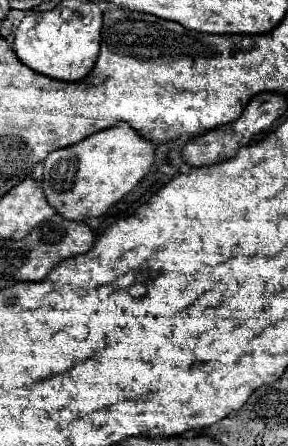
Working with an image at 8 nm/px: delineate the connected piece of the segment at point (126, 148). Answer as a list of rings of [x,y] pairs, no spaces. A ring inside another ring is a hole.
[[[120,124],[78,144],[50,152],[44,160],[44,194],[48,204],[68,220],[88,220],[102,216],[112,204],[128,194],[154,164],[156,146],[134,132],[128,124]]]

